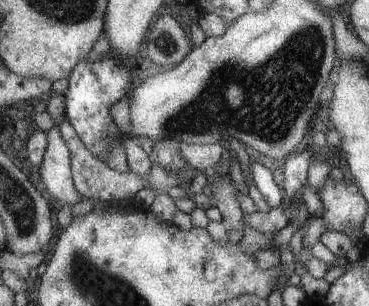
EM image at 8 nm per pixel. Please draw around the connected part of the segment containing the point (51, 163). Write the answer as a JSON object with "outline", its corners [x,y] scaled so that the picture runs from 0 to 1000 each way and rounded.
{"outline":[[[144,412],[122,431],[127,474],[95,572],[106,575],[141,660],[192,667],[228,654],[198,605],[190,500],[157,415]]]}

